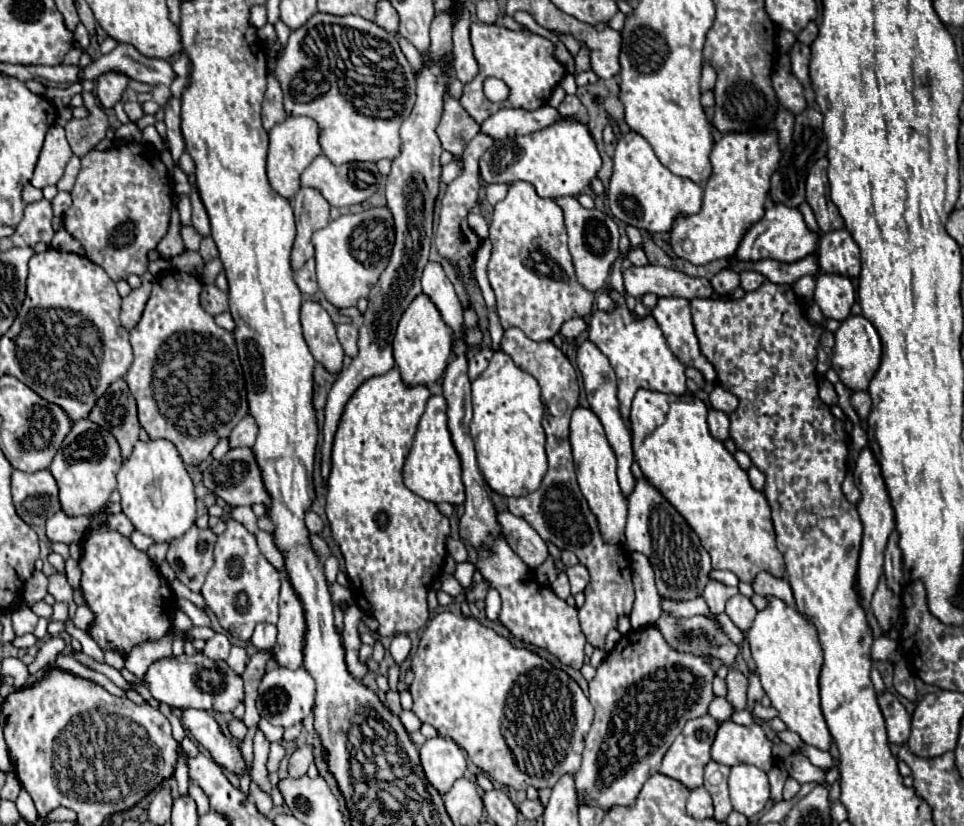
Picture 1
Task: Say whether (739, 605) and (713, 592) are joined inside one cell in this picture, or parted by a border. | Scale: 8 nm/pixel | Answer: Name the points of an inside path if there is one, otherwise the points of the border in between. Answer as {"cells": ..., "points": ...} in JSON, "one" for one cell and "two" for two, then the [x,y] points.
{"cells":"two","points":[[724,613],[727,600],[729,600],[729,598],[732,598],[733,596],[736,596],[739,593]]}

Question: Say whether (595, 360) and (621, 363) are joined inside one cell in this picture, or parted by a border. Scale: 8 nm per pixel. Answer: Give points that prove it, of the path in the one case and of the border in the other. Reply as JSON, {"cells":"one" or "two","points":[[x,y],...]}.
{"cells":"two","points":[[586,337],[609,359],[611,368],[613,368],[616,374],[620,411],[623,418],[626,418],[628,421]]}

